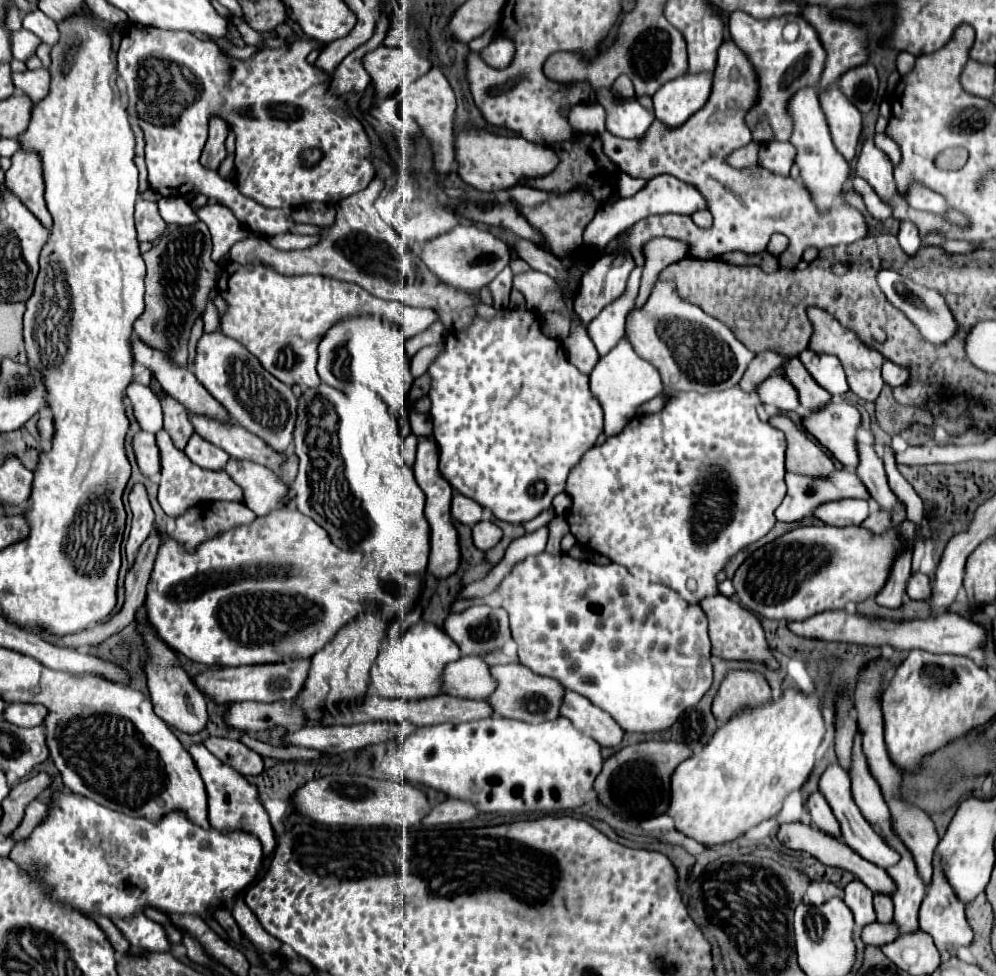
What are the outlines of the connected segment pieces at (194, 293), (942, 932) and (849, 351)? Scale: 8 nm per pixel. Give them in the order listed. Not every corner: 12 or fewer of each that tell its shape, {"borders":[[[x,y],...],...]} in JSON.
{"borders":[[[204,222],[144,254],[136,336],[188,366],[220,268]],[[938,858],[920,928],[940,952],[970,946],[974,932]],[[820,308],[810,350],[842,362],[850,390],[874,402],[884,356]]]}

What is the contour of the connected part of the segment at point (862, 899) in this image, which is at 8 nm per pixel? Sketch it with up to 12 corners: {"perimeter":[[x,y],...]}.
{"perimeter":[[860,880],[844,888],[856,926],[876,920],[874,894]]}

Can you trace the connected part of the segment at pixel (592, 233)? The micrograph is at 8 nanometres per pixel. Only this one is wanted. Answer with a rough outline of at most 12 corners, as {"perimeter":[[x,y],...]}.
{"perimeter":[[669,174],[632,198],[603,204],[583,233],[604,249],[626,226],[658,212],[694,214],[706,202]]}

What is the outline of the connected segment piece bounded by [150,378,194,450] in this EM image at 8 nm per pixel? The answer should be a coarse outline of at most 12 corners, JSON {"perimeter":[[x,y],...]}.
{"perimeter":[[156,378],[150,388],[164,410],[164,430],[182,450],[194,432],[186,408]]}

